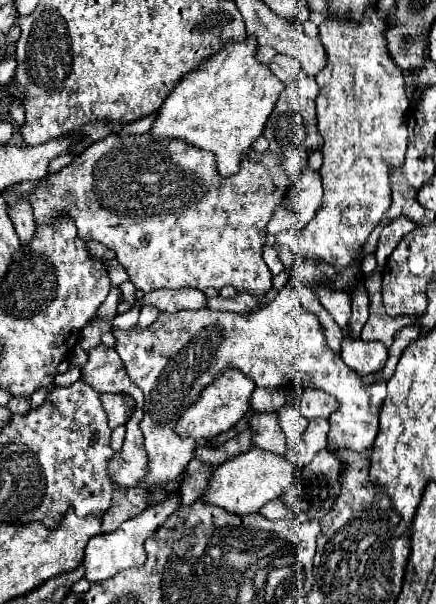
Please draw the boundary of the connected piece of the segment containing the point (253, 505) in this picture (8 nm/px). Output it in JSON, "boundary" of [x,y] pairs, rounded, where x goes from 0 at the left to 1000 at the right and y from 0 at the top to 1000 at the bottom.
{"boundary":[[[576,738],[571,748],[548,752],[534,762],[521,762],[493,775],[479,808],[466,815],[466,821],[479,834],[507,838],[539,851],[594,848],[603,834],[612,834],[626,825],[640,825],[658,811],[658,805],[677,798],[681,785],[686,785],[686,775],[658,755],[640,755],[603,742]]]}

